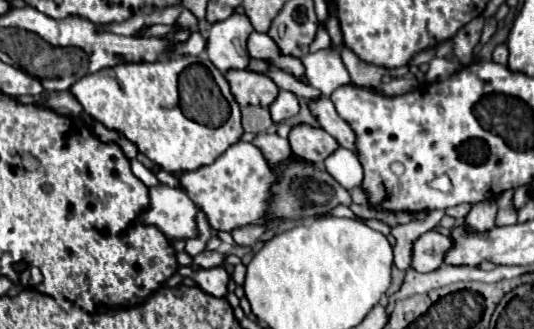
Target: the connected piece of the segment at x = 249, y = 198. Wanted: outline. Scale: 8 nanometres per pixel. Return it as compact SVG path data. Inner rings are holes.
M238 141L230 145L228 151L222 153L212 165L184 173L180 183L188 197L208 215L208 221L216 231L232 231L248 223L264 221L264 213L268 209L266 199L270 195L276 173L280 173L280 169L268 167L266 159L252 143Z

